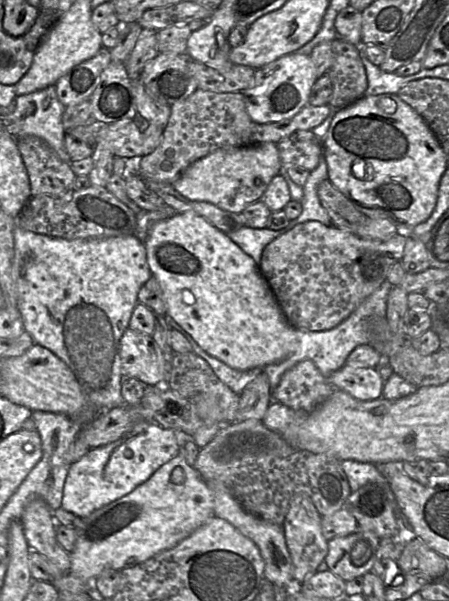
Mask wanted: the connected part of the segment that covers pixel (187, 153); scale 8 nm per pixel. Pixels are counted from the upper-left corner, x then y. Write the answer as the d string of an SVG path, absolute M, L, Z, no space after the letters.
M198 88L186 99L181 100L181 101L171 105L170 117L169 117L167 125L164 127L162 140L161 140L159 146L153 152L151 152L150 154L144 155L142 157L125 158L125 171L124 171L124 174L122 175L122 177L126 177L126 176L128 176L128 174L134 173L134 174L138 174L141 177L141 179L143 179L144 181L153 180L153 181L157 181L157 182L172 184L174 181L176 181L181 176L181 174L192 163L194 163L195 161L199 160L202 157L207 156L209 153L213 152L216 149L228 147L228 146L232 146L232 147L255 146L255 145L258 145L258 144L264 143L264 142L273 142L273 143L277 144L282 139L284 139L285 137L289 136L290 134L292 134L293 132L295 132L297 130L312 130L313 128L315 128L316 126L321 124L330 115L330 113L333 110L335 110L335 109L333 109L329 104L320 105L320 106L306 105L301 111L299 111L296 115L294 115L291 118L284 119L279 122L259 124L259 123L254 122L250 118L250 116L248 115L247 110L246 110L245 97L242 92L217 93L217 92L202 90L202 89Z

